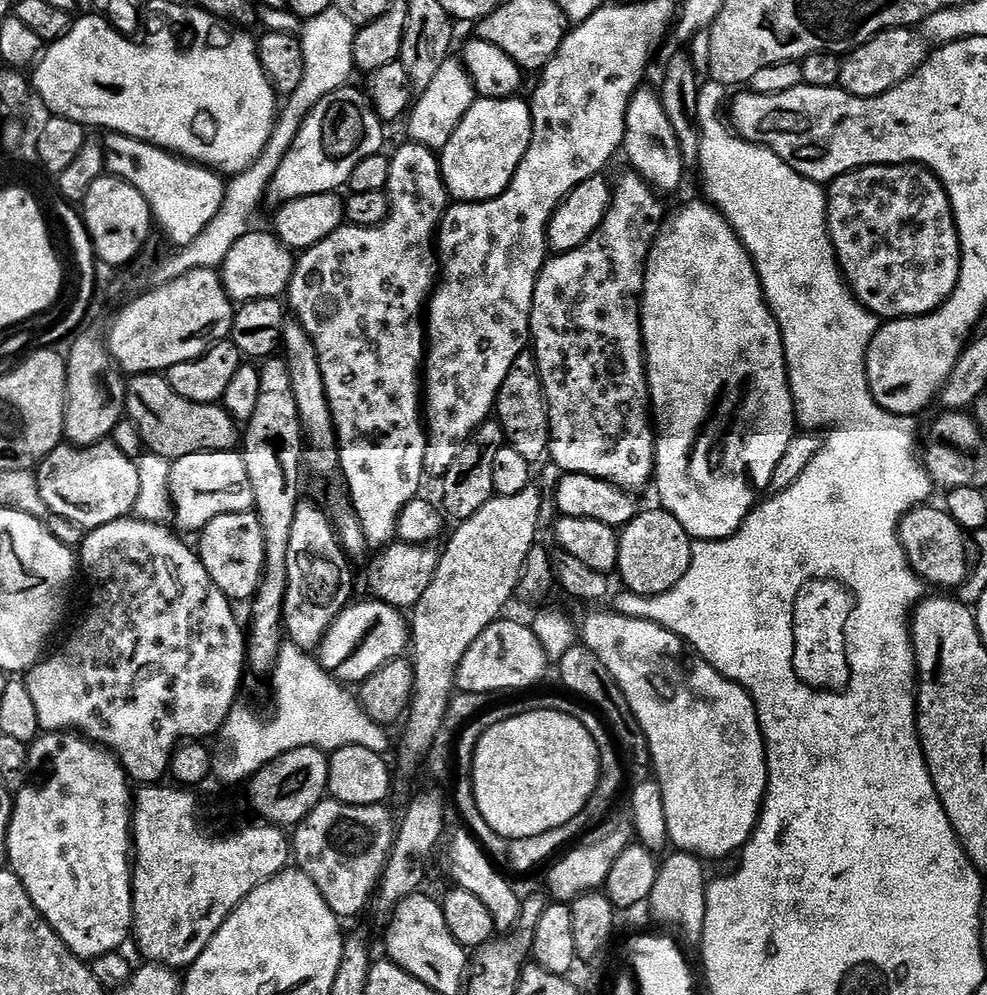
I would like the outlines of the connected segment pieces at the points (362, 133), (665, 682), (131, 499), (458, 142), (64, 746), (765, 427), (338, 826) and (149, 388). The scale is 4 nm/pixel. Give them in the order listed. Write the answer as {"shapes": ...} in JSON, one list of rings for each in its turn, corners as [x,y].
{"shapes":[[[[345,86],[326,95],[306,117],[278,172],[269,182],[268,204],[279,206],[303,196],[343,189],[350,174],[354,174],[354,166],[362,158],[375,156],[383,149],[380,147],[384,144],[385,125],[376,117],[367,95],[352,87]]],[[[615,610],[609,612],[596,612],[588,621],[582,624],[582,644],[589,648],[598,658],[610,674],[618,682],[622,694],[626,694],[626,702],[630,702],[630,710],[634,718],[644,731],[644,737],[648,739],[647,755],[652,755],[652,764],[656,767],[654,779],[662,790],[662,802],[666,805],[666,830],[673,849],[689,852],[691,856],[699,856],[708,862],[715,862],[731,857],[736,851],[747,845],[752,831],[756,829],[756,823],[760,821],[760,810],[764,807],[764,793],[768,791],[768,754],[764,750],[764,736],[760,733],[760,723],[754,702],[748,696],[748,691],[741,684],[726,679],[721,672],[715,672],[701,656],[697,656],[680,636],[676,636],[668,628],[658,626],[649,620],[635,620],[629,616],[622,616]]],[[[111,442],[73,446],[61,443],[35,469],[38,494],[46,502],[49,513],[61,516],[83,530],[101,528],[115,520],[123,520],[138,505],[140,483],[136,461],[126,458]]],[[[478,98],[439,153],[440,174],[449,197],[456,202],[479,202],[502,195],[510,186],[532,141],[532,109],[527,99]]],[[[41,734],[32,741],[30,745],[30,764],[35,770],[36,767],[36,781],[33,784],[25,783],[21,787],[18,795],[14,800],[14,807],[12,809],[12,822],[8,827],[8,864],[10,865],[11,871],[15,872],[18,878],[21,879],[22,886],[26,886],[26,894],[30,894],[30,898],[34,902],[34,906],[37,910],[44,915],[44,920],[46,923],[53,928],[54,931],[62,938],[62,942],[67,948],[73,952],[74,955],[80,957],[81,960],[85,962],[91,962],[97,960],[100,956],[105,956],[111,952],[119,952],[125,946],[124,943],[129,943],[130,933],[133,931],[134,925],[132,923],[132,869],[133,865],[130,863],[130,837],[132,835],[132,807],[134,804],[134,792],[130,787],[128,789],[128,784],[130,785],[130,777],[127,772],[124,771],[124,767],[120,765],[119,760],[112,755],[109,749],[87,739],[81,738],[76,734]]],[[[711,203],[688,204],[681,212],[667,217],[656,233],[656,240],[648,251],[648,261],[644,263],[644,291],[640,298],[640,329],[644,335],[644,362],[648,374],[648,399],[654,417],[656,438],[656,471],[654,488],[660,491],[659,503],[665,512],[674,514],[678,522],[688,531],[693,541],[724,540],[740,529],[746,517],[758,503],[756,495],[768,492],[772,483],[774,466],[782,462],[786,446],[790,446],[798,432],[796,406],[792,402],[792,391],[788,385],[788,363],[784,357],[784,339],[780,327],[772,317],[770,306],[764,301],[764,291],[760,285],[760,275],[746,251],[743,242],[736,236],[728,220],[719,208]]],[[[325,798],[302,823],[295,825],[296,837],[290,840],[295,863],[318,886],[326,906],[338,917],[358,915],[381,883],[394,839],[394,818],[392,822],[386,809],[384,804],[358,806]]],[[[136,374],[127,381],[126,384],[126,416],[134,422],[134,426],[138,430],[138,434],[142,434],[144,439],[144,447],[153,456],[161,456],[162,459],[169,462],[177,460],[178,458],[186,458],[188,452],[231,452],[238,444],[238,424],[233,420],[230,413],[219,403],[215,404],[199,404],[193,400],[182,398],[182,394],[178,394],[171,386],[167,378],[160,374]]]]}

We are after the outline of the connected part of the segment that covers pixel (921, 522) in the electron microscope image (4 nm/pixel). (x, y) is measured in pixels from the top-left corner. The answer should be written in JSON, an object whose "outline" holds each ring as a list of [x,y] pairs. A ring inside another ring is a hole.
{"outline":[[[921,505],[904,516],[900,523],[900,540],[907,552],[916,575],[929,585],[944,586],[957,589],[968,579],[968,546],[967,535],[963,528],[954,522],[949,513],[940,507]],[[932,583],[932,584],[931,584]]]}

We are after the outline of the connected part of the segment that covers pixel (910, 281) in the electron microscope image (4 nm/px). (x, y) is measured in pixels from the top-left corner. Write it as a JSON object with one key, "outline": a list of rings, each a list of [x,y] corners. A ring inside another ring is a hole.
{"outline":[[[868,164],[865,168],[856,168],[845,176],[831,181],[827,185],[828,198],[828,233],[836,251],[836,261],[840,263],[840,270],[844,273],[845,281],[856,299],[862,306],[866,306],[878,318],[885,321],[903,320],[910,316],[924,316],[927,312],[934,312],[950,298],[950,294],[960,281],[960,236],[956,232],[956,219],[952,213],[952,203],[948,191],[934,173],[919,164]]]}

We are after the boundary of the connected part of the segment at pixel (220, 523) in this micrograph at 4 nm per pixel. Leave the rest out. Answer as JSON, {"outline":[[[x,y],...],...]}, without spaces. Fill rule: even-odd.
{"outline":[[[255,511],[222,514],[200,529],[198,539],[198,555],[202,566],[206,566],[206,574],[210,574],[210,578],[228,595],[229,600],[251,601],[264,576],[264,539]]]}

